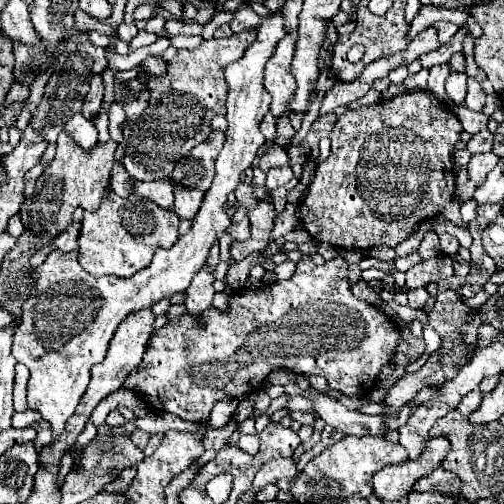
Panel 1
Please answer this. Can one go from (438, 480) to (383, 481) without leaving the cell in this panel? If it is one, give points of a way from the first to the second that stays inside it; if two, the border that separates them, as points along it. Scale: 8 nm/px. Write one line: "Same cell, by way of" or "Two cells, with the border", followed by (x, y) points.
Two cells, with the border (413, 489), (414, 484), (420, 478), (430, 475), (438, 466), (442, 465)

